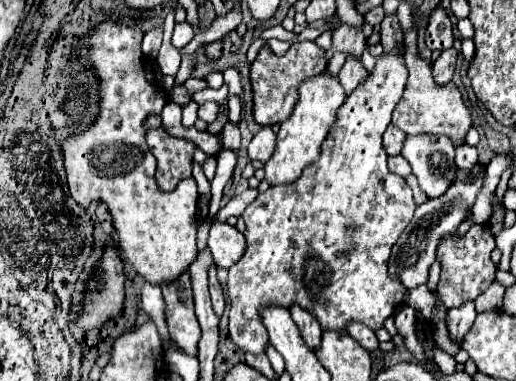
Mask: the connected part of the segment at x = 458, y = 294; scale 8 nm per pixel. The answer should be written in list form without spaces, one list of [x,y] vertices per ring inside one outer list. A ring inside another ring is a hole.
[[[489,224],[473,226],[461,240],[453,234],[443,238],[437,250],[437,260],[441,260],[441,280],[437,284],[437,292],[447,308],[455,308],[463,302],[475,300],[489,284],[493,284],[497,266],[491,260],[491,250],[495,248],[495,238],[491,234]]]

